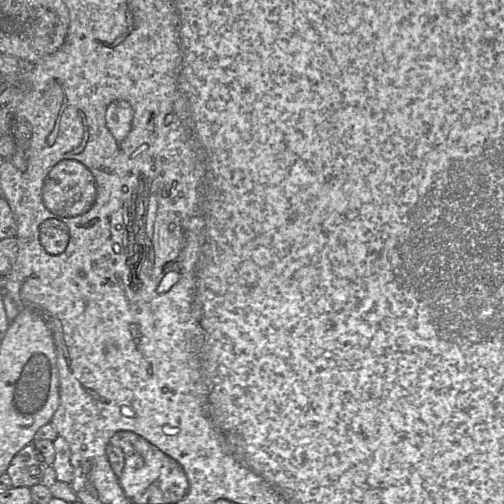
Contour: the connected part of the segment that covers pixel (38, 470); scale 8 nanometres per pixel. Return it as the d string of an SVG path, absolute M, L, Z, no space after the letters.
M32 442L22 448L12 459L6 474L11 478L13 487L32 487L42 482L47 465L34 455Z

